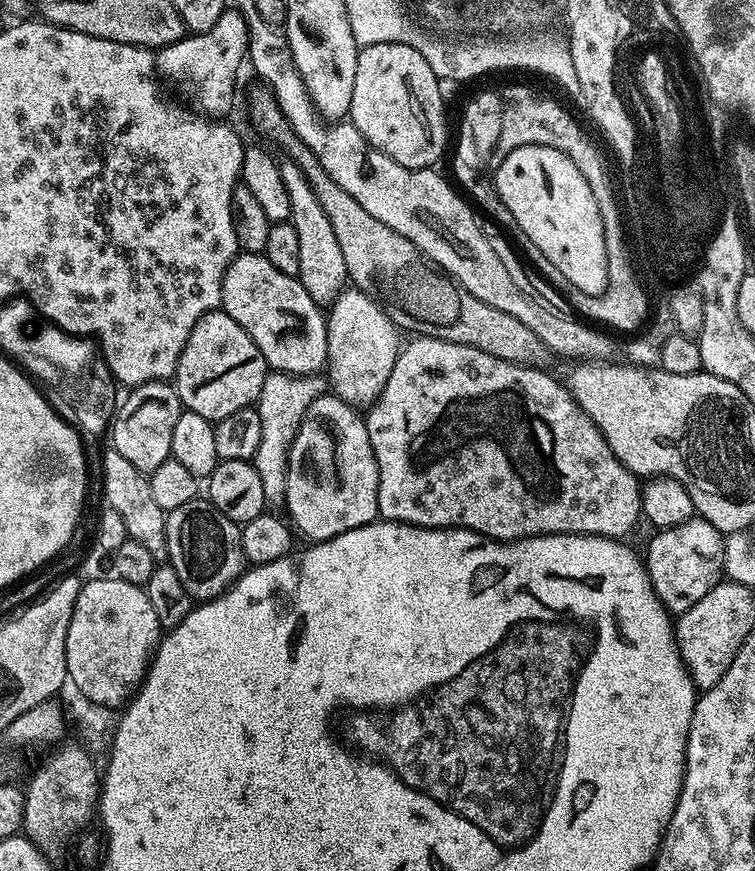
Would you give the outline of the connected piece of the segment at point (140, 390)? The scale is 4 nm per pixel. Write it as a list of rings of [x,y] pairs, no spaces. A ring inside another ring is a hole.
[[[162,380],[139,384],[136,388],[131,389],[127,395],[125,400],[123,397],[119,401],[118,407],[115,409],[114,419],[110,424],[110,436],[112,432],[110,444],[111,447],[118,450],[118,454],[122,454],[122,458],[126,458],[126,462],[130,462],[130,466],[134,466],[140,472],[150,474],[154,470],[158,470],[158,466],[162,466],[162,462],[169,460],[172,455],[170,438],[174,435],[174,425],[178,422],[182,405],[175,387]]]

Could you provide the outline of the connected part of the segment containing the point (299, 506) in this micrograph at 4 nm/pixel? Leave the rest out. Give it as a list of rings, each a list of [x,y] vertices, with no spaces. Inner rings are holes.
[[[322,394],[314,402],[310,402],[310,406],[302,418],[302,422],[296,428],[296,433],[292,439],[292,445],[290,445],[288,448],[288,469],[286,470],[286,482],[284,483],[283,507],[285,509],[288,508],[288,513],[286,513],[286,516],[290,521],[291,527],[295,529],[299,535],[301,532],[301,534],[306,538],[305,541],[308,542],[329,540],[338,534],[346,534],[346,530],[354,530],[358,526],[366,526],[367,524],[371,524],[373,520],[379,517],[378,462],[374,458],[374,450],[370,446],[368,425],[366,423],[365,417],[361,415],[357,409],[350,407],[346,401],[338,399],[337,396],[333,396],[331,394]]]

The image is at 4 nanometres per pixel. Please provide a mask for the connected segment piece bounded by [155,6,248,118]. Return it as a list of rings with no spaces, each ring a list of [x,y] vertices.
[[[225,7],[222,18],[214,22],[214,26],[205,32],[185,35],[184,39],[167,44],[165,48],[155,53],[156,70],[162,77],[165,76],[170,83],[176,84],[176,88],[185,96],[187,103],[193,109],[199,110],[209,118],[219,117],[232,104],[232,95],[236,92],[236,75],[240,72],[240,63],[245,63],[248,55],[248,27],[246,18],[237,8]]]

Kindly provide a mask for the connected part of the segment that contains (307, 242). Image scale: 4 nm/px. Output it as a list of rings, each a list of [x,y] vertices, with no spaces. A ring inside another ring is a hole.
[[[289,159],[281,163],[280,170],[282,182],[286,182],[286,194],[290,194],[288,220],[298,234],[299,282],[316,304],[331,306],[349,283],[346,258],[342,258],[342,249],[338,246],[338,237],[334,234],[333,227],[330,226],[330,218],[326,216],[326,210],[322,210],[322,202],[318,202],[318,194],[314,194],[304,171]]]

